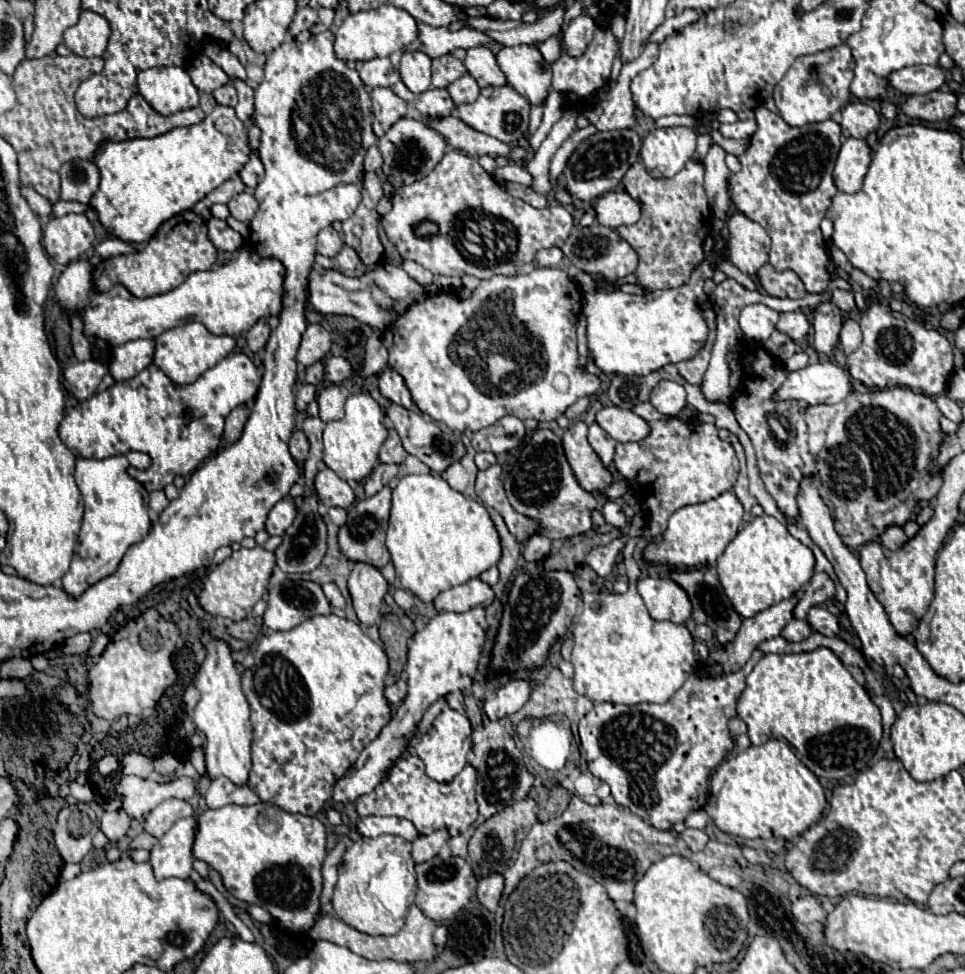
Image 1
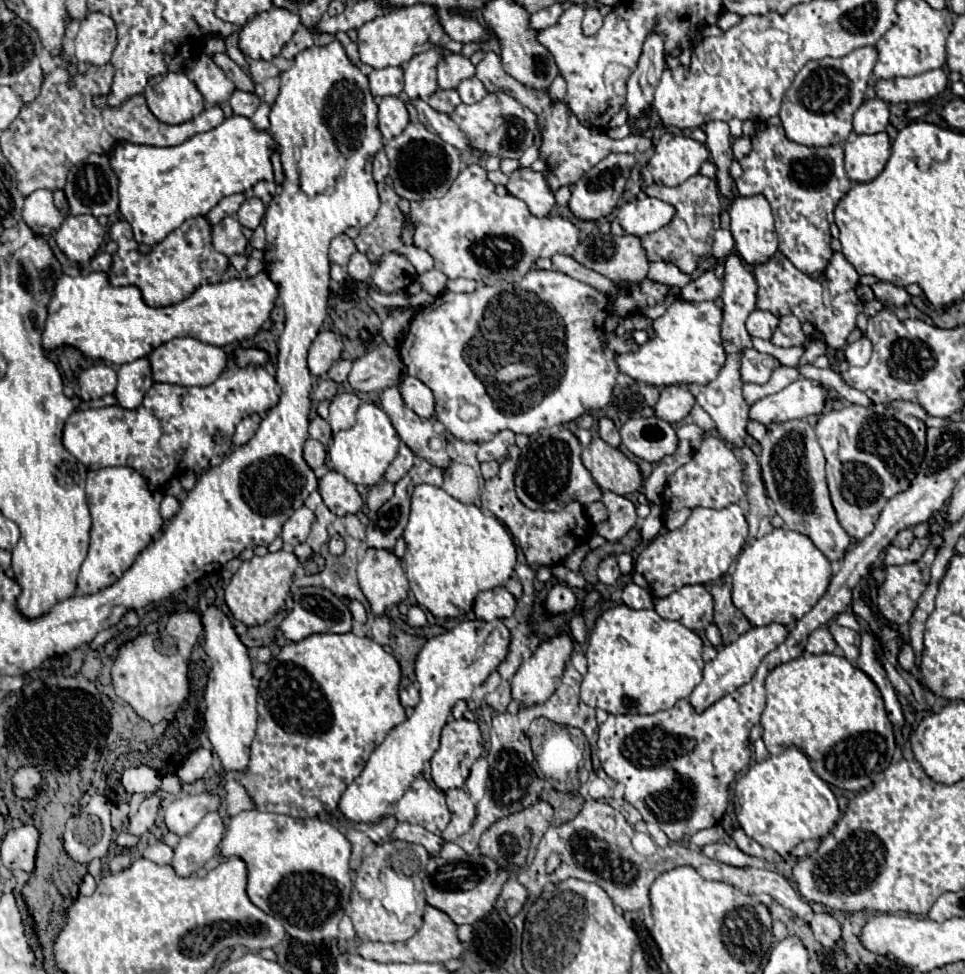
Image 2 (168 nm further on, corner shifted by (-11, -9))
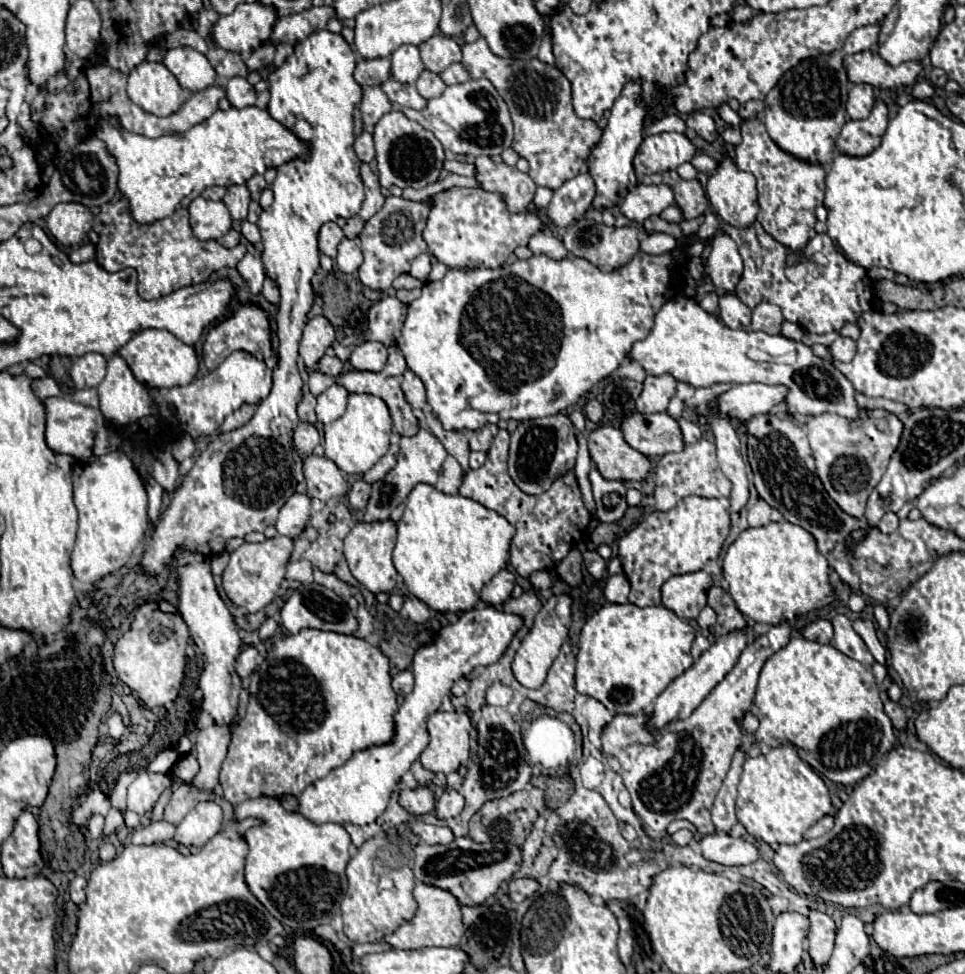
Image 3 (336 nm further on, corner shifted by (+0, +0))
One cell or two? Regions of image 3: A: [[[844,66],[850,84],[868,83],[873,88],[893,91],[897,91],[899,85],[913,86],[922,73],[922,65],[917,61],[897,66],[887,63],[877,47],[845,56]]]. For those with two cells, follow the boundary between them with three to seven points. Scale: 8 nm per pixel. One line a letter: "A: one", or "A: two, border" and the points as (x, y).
A: one

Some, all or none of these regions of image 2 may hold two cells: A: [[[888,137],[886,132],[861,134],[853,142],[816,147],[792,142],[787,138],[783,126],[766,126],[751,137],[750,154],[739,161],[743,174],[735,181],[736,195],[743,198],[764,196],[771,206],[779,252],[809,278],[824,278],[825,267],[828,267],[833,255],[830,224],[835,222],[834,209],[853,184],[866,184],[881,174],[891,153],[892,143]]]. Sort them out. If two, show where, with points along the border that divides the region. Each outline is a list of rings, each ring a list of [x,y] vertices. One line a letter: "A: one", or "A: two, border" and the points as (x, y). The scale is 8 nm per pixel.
A: two, border (843, 143), (845, 175), (853, 183)

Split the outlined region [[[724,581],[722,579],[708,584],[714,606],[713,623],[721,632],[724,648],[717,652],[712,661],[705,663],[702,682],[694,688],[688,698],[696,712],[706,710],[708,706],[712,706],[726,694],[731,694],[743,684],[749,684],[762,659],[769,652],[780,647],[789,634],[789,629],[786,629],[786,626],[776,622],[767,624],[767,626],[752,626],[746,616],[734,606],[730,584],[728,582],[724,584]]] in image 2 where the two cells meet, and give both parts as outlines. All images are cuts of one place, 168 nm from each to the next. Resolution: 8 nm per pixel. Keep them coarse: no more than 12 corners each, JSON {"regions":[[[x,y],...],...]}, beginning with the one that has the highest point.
{"regions":[[[708,584],[713,623],[726,645],[752,625],[734,606],[730,584]],[[752,626],[705,663],[688,701],[702,712],[749,684],[789,629]]]}

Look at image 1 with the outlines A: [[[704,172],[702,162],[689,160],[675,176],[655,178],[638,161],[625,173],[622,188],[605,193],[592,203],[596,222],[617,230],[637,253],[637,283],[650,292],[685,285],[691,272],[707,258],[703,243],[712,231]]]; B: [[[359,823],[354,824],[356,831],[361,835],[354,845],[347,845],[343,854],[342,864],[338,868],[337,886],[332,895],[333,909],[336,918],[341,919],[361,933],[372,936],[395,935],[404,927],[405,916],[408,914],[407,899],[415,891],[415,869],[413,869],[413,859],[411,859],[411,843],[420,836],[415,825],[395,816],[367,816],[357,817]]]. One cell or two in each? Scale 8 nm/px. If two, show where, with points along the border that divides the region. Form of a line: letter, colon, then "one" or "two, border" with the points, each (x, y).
A: two, border (621, 188), (625, 189), (640, 202), (641, 214), (632, 224), (622, 225), (616, 229)
B: two, border (361, 836), (375, 837), (380, 834), (390, 833), (396, 834), (408, 841)

